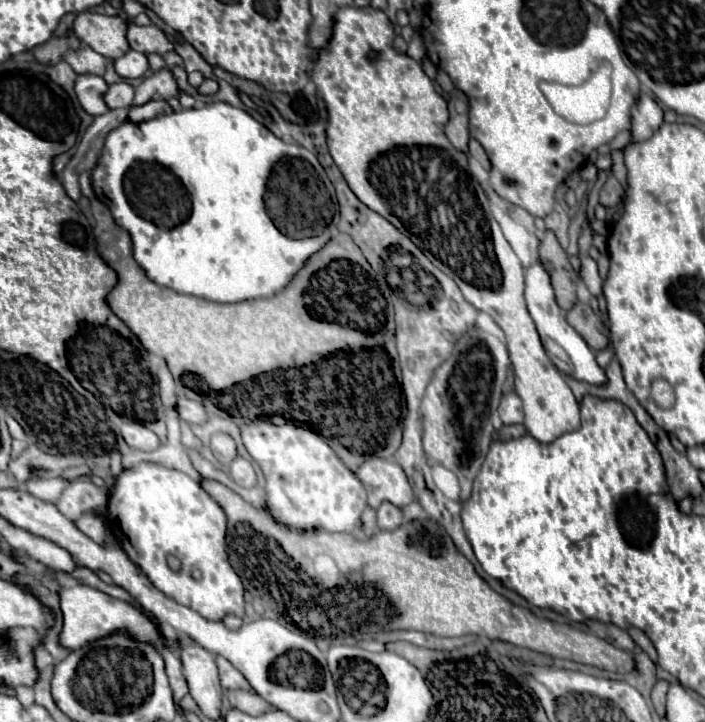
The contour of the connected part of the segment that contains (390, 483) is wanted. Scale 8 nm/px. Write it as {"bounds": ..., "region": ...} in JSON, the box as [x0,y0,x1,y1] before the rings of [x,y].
{"bounds":[357,458,413,508],"region":[[[367,458],[357,470],[357,478],[363,482],[367,490],[367,502],[373,508],[377,508],[383,500],[389,500],[401,508],[413,502],[409,478],[405,478],[405,472],[393,460]]]}

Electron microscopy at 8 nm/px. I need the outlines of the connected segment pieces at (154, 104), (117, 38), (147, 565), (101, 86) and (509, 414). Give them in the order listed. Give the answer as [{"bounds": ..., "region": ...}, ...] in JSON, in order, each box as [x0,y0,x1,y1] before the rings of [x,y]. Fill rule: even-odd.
[{"bounds":[129,100,171,122],"region":[[[149,100],[141,106],[131,106],[129,108],[129,118],[133,122],[143,122],[143,120],[163,116],[163,114],[169,114],[169,112],[171,112],[171,106],[169,106],[167,100]]]},{"bounds":[73,12,129,60],"region":[[[81,12],[75,18],[73,32],[87,42],[95,52],[115,60],[129,50],[129,42],[125,38],[125,30],[129,28],[129,20],[121,14],[105,16],[95,12]]]},{"bounds":[107,462,245,622],"region":[[[141,462],[117,476],[107,502],[107,514],[123,550],[157,590],[167,592],[177,603],[189,603],[191,610],[197,610],[207,620],[221,622],[227,614],[243,614],[245,588],[233,566],[229,566],[225,512],[193,478],[161,464]],[[167,554],[181,560],[179,572],[167,566]],[[193,566],[201,570],[201,580],[191,578]]]},{"bounds":[75,74,107,116],"region":[[[81,74],[75,80],[75,94],[81,108],[91,116],[101,116],[107,112],[103,102],[103,94],[107,92],[107,84],[101,76],[95,74]]]},{"bounds":[499,392,523,424],"region":[[[515,392],[503,394],[499,404],[499,416],[503,424],[523,424],[523,406]]]}]

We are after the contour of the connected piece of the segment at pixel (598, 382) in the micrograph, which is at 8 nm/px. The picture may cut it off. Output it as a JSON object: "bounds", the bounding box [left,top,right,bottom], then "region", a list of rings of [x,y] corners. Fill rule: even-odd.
{"bounds":[525,262,607,386],"region":[[[541,262],[533,264],[533,266],[527,270],[527,274],[525,274],[525,300],[527,300],[529,314],[531,314],[531,318],[535,320],[535,326],[537,326],[537,330],[539,330],[539,336],[541,336],[545,342],[547,342],[547,340],[555,342],[555,344],[561,346],[563,352],[567,354],[567,360],[561,360],[561,358],[549,354],[551,360],[553,360],[553,364],[555,364],[563,374],[567,374],[567,376],[571,376],[571,378],[575,378],[575,380],[579,380],[579,382],[587,382],[587,384],[593,384],[593,386],[605,386],[605,384],[607,384],[607,374],[605,374],[605,370],[597,364],[595,352],[587,346],[587,342],[567,324],[565,312],[563,312],[563,310],[557,306],[557,302],[555,302],[549,274],[547,274],[547,270],[543,268]]]}

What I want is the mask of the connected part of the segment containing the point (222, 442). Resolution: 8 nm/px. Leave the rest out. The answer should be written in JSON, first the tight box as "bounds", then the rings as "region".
{"bounds":[213,434,237,466],"region":[[[217,434],[213,438],[213,454],[215,454],[215,458],[217,458],[219,464],[227,466],[237,456],[233,440],[229,436],[225,436],[225,434]]]}

